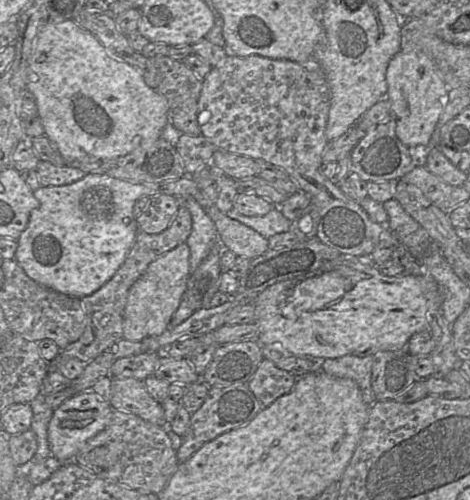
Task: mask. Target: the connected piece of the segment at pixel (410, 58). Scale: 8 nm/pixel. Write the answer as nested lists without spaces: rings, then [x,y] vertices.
[[[422,52],[397,53],[389,62],[386,71],[387,99],[390,118],[396,121],[396,136],[408,148],[430,147],[436,125],[444,111],[449,88],[434,62]]]

